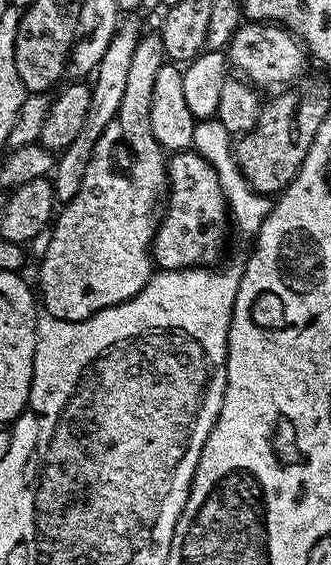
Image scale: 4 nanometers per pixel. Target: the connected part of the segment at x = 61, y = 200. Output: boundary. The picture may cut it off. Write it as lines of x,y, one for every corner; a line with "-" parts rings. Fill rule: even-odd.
120,29
112,37
112,45
100,57
100,65
92,76
90,88
90,104
88,105
88,117
84,117
84,129
80,129
80,137
68,145
56,159
56,166
52,172
54,185
54,197
59,204
65,205
76,197
80,189
80,181
84,181
84,169
88,169
88,161
92,161
92,149
96,141
108,129
108,121
116,117
116,109
120,109
120,100
124,97
124,88
128,82
128,68
132,66
132,53
136,53
136,45
140,38
139,32

